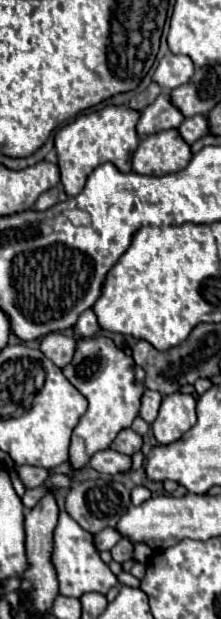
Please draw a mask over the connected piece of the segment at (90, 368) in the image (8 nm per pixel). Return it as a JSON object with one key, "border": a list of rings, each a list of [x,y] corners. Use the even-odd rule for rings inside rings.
{"border":[[[94,336],[76,340],[74,358],[62,368],[62,374],[88,400],[88,410],[74,428],[70,444],[70,464],[74,468],[82,468],[88,466],[92,454],[110,448],[116,434],[122,428],[130,428],[132,420],[138,416],[140,398],[144,392],[144,370],[110,338]]]}

